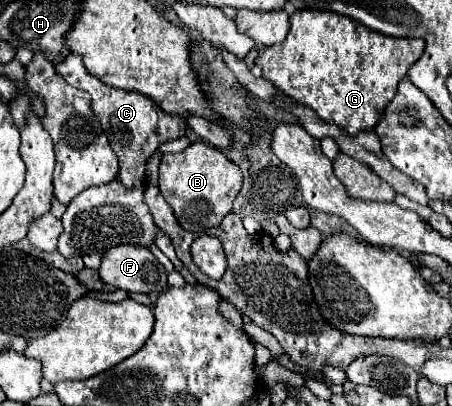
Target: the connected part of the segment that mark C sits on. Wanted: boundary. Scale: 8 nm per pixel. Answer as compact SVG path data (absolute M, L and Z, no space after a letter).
M69 55L63 63L57 65L57 73L63 75L63 79L69 85L83 89L91 95L91 107L103 125L103 131L109 139L111 149L115 151L115 155L119 159L119 175L117 177L125 187L143 187L145 185L145 163L147 163L147 159L163 143L185 137L187 125L185 125L183 117L165 113L159 105L155 105L155 101L151 101L149 97L145 97L141 93L119 91L119 89L105 85L95 75L87 73L81 57Z

